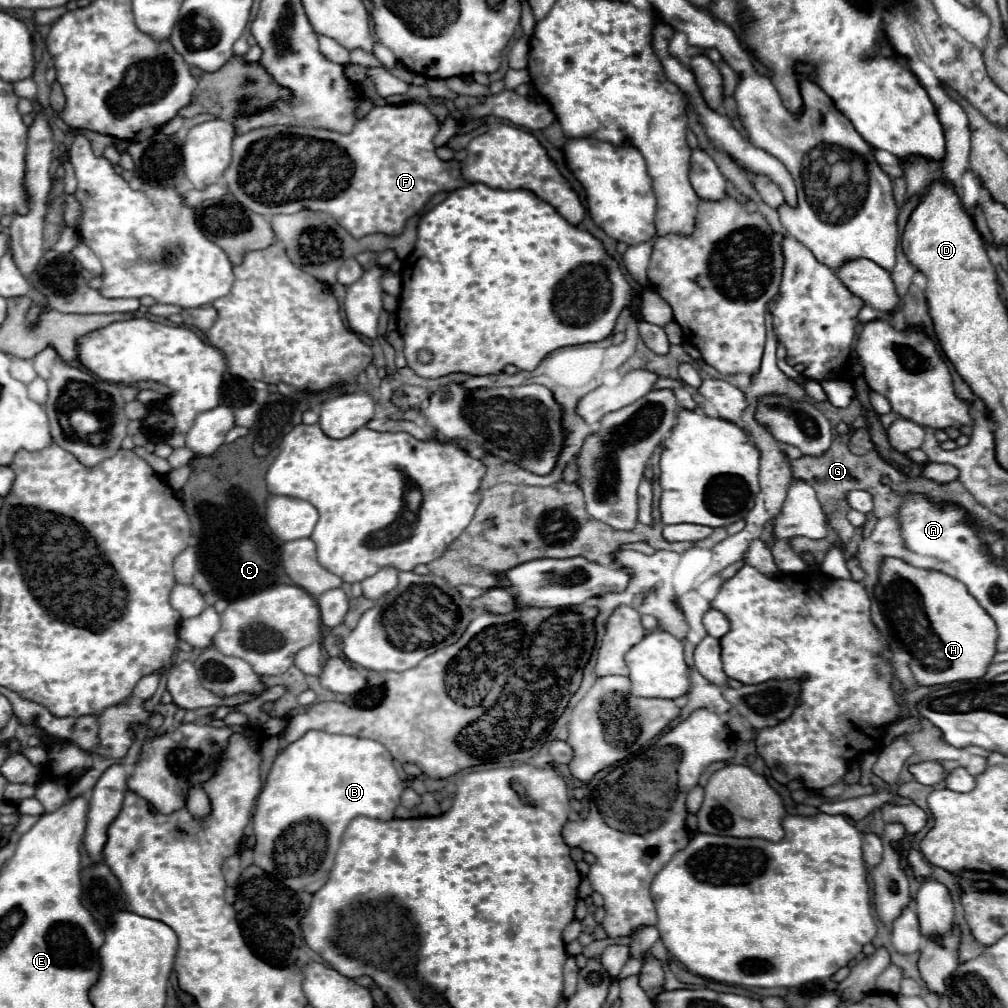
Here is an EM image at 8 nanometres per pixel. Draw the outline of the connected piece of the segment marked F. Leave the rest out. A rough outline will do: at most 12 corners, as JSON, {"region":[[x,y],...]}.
{"region":[[426,105],[350,135],[260,127],[232,141],[230,193],[258,215],[332,215],[398,237],[466,183]]}

